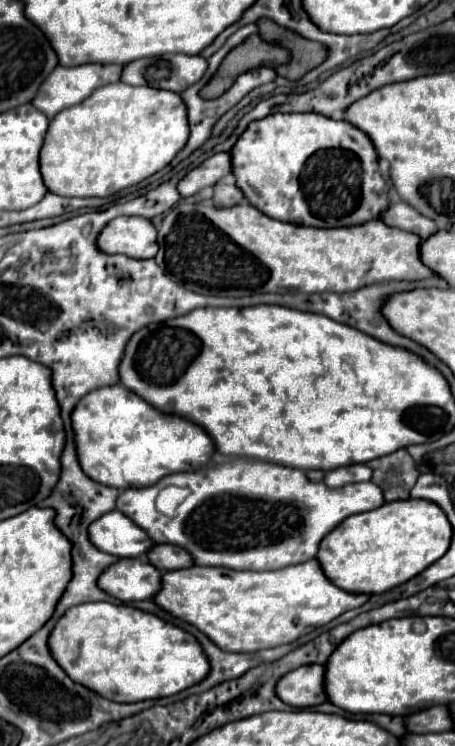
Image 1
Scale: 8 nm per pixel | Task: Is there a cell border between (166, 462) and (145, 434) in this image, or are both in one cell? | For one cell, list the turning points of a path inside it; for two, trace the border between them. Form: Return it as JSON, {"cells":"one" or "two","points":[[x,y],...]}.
{"cells":"one","points":[[156,448]]}

